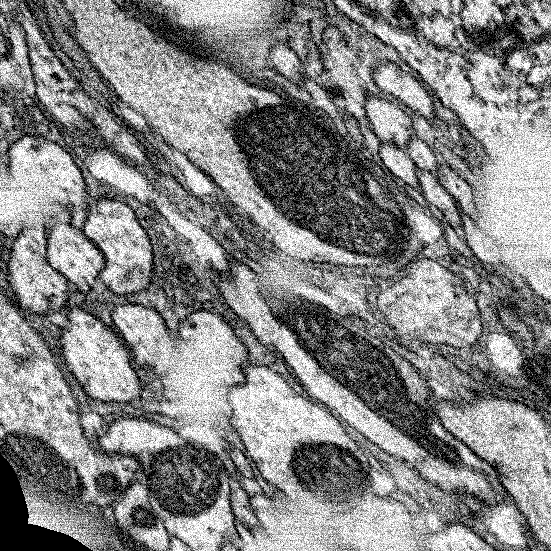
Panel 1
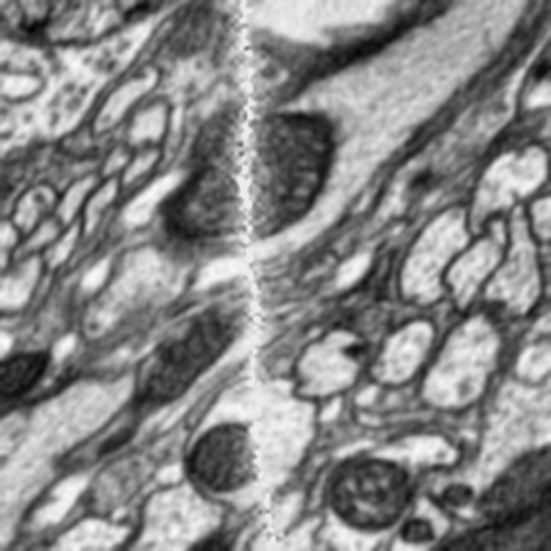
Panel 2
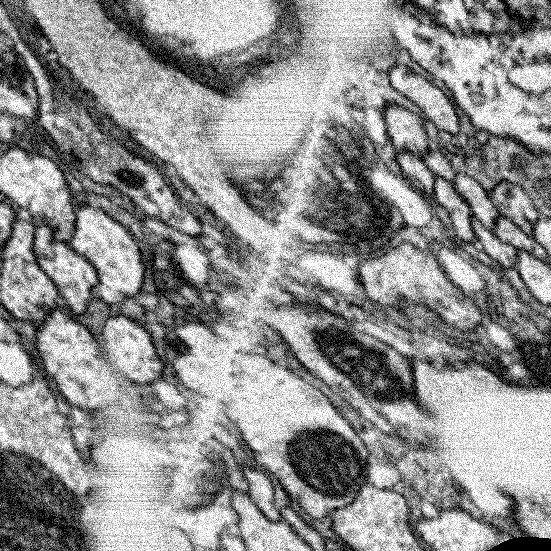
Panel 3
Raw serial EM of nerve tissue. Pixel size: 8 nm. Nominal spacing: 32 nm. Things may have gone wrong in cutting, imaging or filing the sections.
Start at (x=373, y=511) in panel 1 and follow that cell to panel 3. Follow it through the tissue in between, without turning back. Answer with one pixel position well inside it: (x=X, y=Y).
(x=376, y=524)

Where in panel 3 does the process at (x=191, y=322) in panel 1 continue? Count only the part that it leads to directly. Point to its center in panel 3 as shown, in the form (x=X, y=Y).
(x=205, y=364)

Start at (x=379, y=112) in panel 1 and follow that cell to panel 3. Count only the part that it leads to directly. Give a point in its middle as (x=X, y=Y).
(x=408, y=134)

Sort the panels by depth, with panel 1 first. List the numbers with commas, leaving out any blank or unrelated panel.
1, 2, 3

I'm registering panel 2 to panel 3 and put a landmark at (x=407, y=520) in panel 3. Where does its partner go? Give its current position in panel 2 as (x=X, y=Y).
(x=145, y=520)

